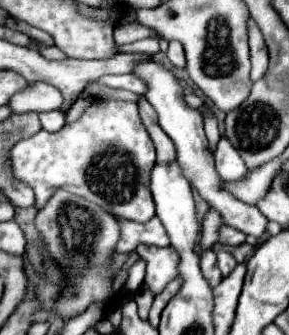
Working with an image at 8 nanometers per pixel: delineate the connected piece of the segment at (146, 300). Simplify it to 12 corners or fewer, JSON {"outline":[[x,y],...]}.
{"outline":[[141,287],[135,295],[141,319],[147,319],[149,307],[153,303],[153,293]]}

